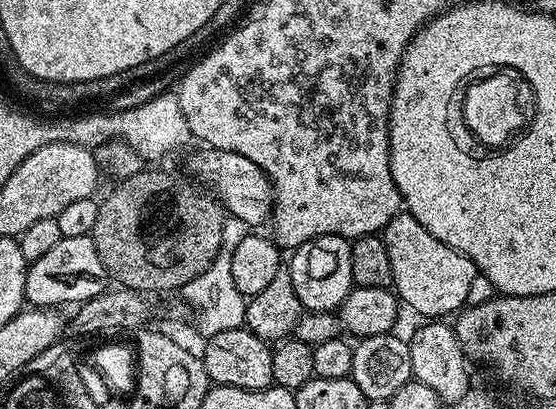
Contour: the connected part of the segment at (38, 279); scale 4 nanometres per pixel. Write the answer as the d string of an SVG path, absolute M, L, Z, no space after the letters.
M91 236L63 237L42 259L31 262L26 275L24 300L32 307L61 307L89 301L109 288L110 278Z

